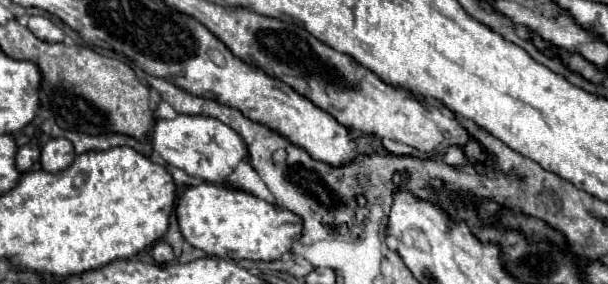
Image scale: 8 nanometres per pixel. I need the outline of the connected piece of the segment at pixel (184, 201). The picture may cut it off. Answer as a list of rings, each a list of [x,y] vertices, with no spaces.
[[[215,183],[189,187],[177,205],[177,219],[183,237],[197,249],[221,259],[277,261],[291,253],[293,243],[303,235],[303,219],[283,207],[275,207],[247,191]]]

